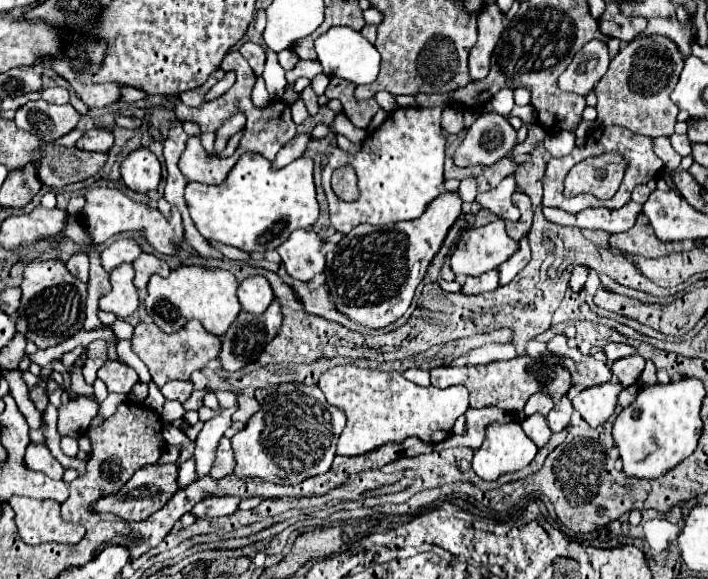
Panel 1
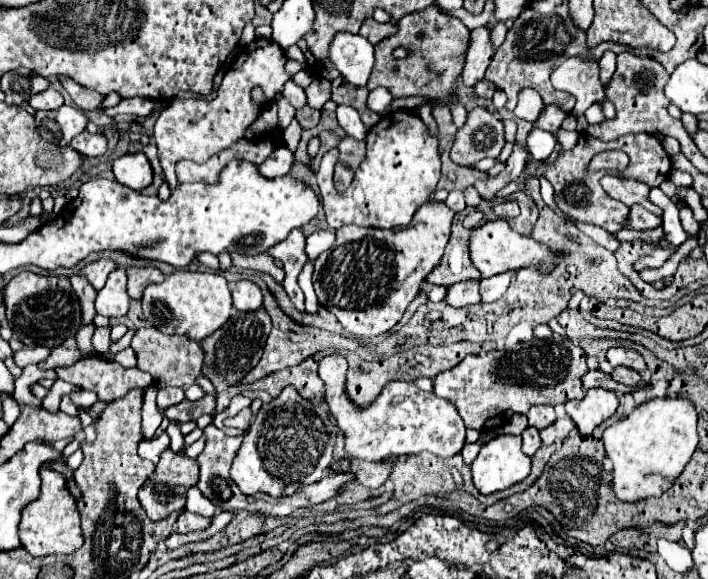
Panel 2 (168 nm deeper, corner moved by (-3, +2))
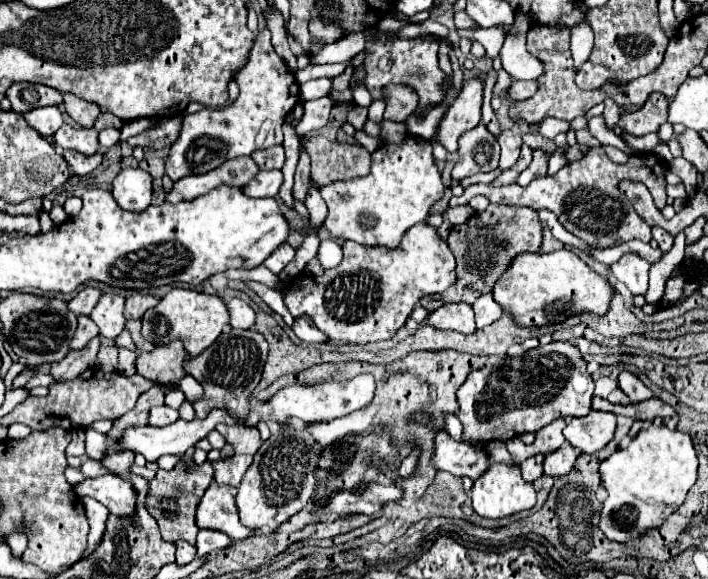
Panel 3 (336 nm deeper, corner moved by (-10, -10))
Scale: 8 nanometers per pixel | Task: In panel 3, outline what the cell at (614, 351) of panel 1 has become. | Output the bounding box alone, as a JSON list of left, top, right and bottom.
[618,372,654,402]

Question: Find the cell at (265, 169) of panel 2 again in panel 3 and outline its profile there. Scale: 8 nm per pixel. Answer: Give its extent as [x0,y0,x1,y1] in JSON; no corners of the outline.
[244,170,282,198]

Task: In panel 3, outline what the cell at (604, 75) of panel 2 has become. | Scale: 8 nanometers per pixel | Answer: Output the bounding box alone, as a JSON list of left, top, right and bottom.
[604,98,620,128]

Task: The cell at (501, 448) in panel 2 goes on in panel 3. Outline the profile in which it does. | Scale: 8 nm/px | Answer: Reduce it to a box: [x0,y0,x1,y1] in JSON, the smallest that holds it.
[470,464,536,518]

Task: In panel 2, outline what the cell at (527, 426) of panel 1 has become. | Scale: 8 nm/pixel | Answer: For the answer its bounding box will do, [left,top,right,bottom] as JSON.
[521,428,541,458]

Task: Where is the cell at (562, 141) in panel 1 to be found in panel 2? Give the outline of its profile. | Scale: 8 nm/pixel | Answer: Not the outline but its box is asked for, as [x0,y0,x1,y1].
[527,128,557,162]

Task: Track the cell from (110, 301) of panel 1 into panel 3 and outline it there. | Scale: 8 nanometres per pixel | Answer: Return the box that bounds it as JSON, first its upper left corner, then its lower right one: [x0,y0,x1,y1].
[90,294,126,338]

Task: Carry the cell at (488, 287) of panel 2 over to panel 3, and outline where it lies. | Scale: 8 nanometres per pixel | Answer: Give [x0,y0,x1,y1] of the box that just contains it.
[474,294,504,328]

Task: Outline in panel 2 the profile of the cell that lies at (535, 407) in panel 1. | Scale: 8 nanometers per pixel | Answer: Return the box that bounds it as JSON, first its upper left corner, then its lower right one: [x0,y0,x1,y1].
[527,406,557,430]

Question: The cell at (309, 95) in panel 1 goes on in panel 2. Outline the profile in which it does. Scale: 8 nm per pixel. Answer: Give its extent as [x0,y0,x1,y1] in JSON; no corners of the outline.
[295,106,321,130]

